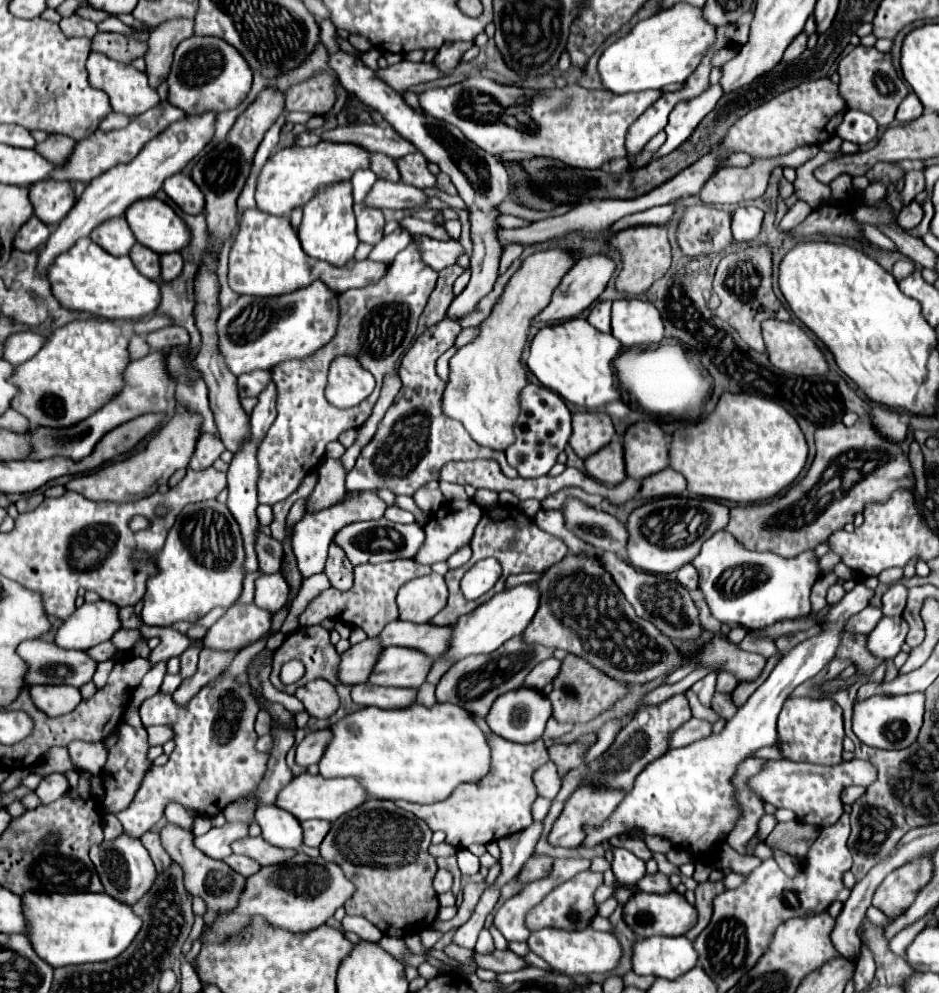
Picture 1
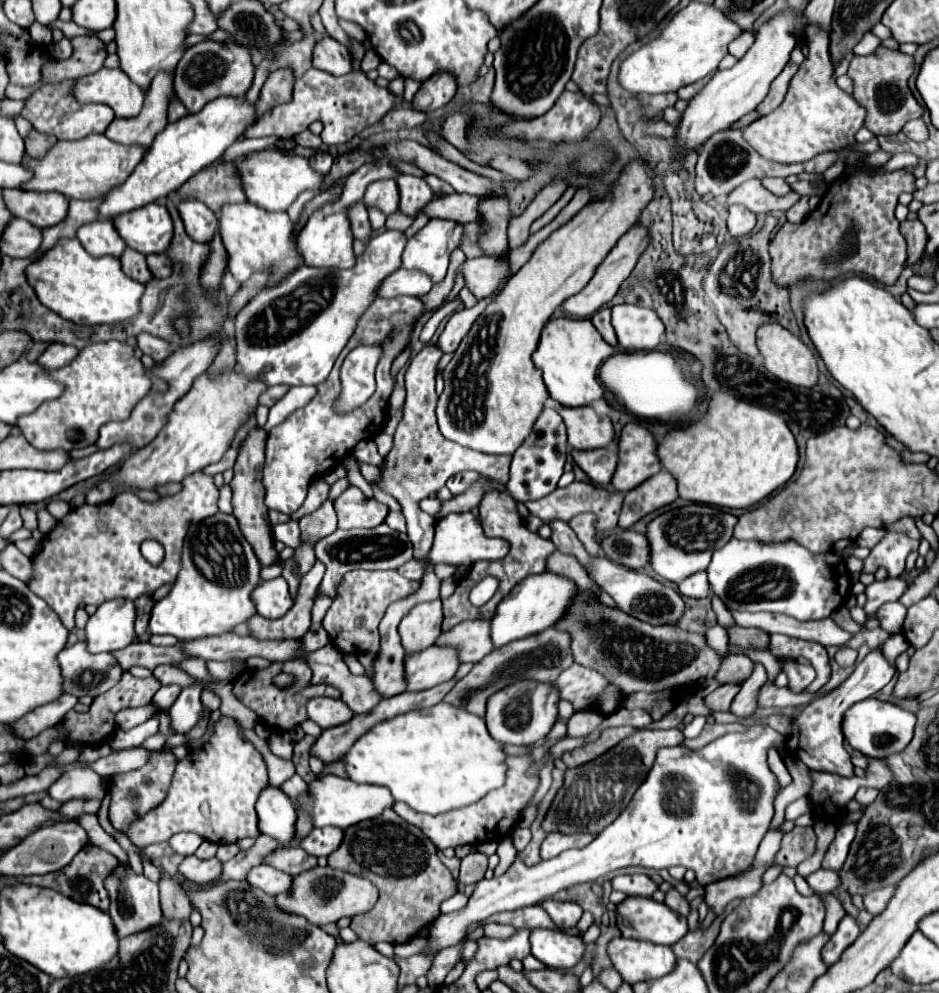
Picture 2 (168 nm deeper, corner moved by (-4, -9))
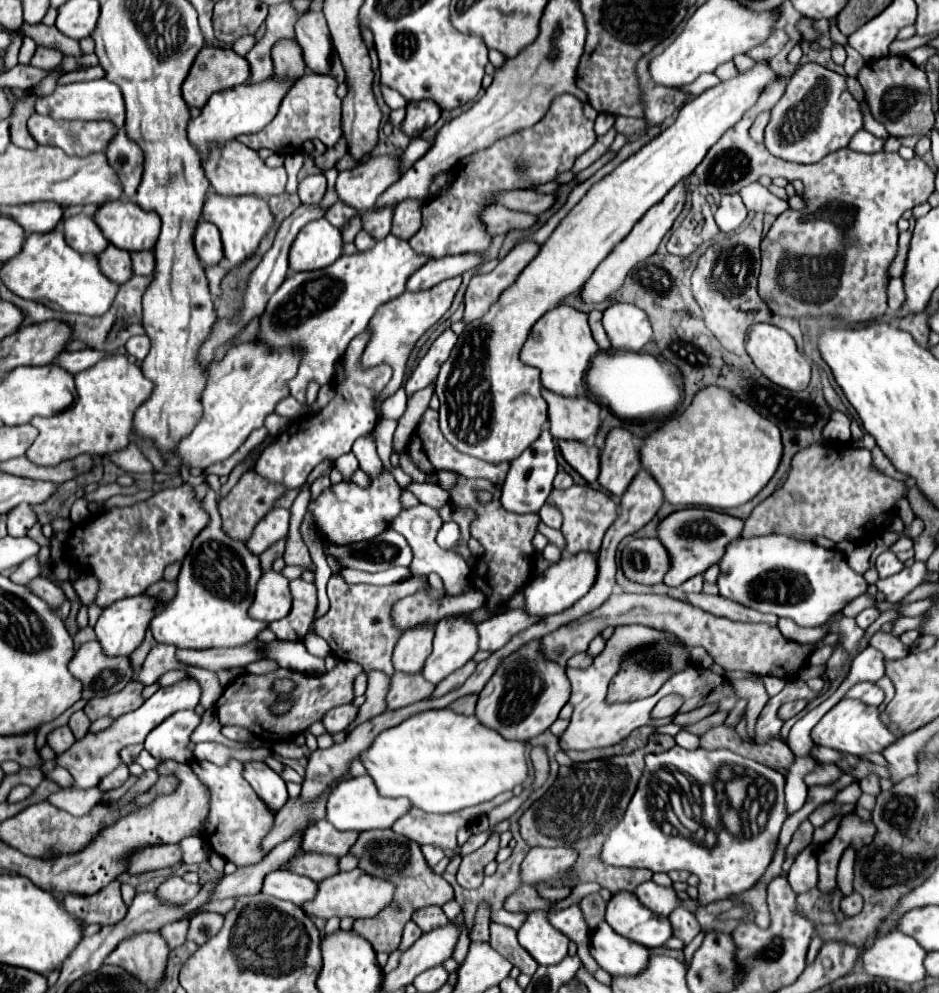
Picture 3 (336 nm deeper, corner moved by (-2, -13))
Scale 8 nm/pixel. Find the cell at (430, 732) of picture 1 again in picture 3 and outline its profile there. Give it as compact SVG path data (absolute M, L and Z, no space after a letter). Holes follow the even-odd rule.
M444 708L422 712L420 716L404 720L396 728L384 730L374 740L374 744L362 752L362 762L382 796L412 798L412 804L416 808L444 814L484 804L494 796L524 784L528 778L528 762L524 750L526 750L524 742L502 738L496 730L480 724L476 716L464 716L456 714L450 708Z

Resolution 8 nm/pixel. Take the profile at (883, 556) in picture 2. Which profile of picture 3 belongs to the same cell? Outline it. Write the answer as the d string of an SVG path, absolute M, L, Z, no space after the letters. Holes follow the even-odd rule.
M884 552L884 554L880 554L880 556L876 558L876 564L874 564L874 566L876 566L880 578L888 578L888 576L892 576L892 574L896 574L896 572L900 572L900 570L904 568L904 564L896 558L894 552Z

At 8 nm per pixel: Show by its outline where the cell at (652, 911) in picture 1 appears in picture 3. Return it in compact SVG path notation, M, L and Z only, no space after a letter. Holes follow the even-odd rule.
M616 892L610 898L606 906L606 922L620 936L630 938L646 948L664 946L672 936L670 922L652 914L632 892Z

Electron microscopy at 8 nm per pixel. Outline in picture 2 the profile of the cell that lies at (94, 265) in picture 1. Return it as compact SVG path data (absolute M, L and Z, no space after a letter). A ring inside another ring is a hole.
M76 238L60 240L40 260L32 262L30 270L26 272L30 278L30 286L34 286L40 302L74 324L116 324L140 312L144 284L128 278L118 258L94 258Z

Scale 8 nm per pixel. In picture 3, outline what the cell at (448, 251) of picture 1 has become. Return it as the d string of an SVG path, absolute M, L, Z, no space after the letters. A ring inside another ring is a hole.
M522 242L490 274L474 276L464 296L466 312L462 316L462 322L468 326L470 322L478 320L480 314L488 312L490 306L500 298L500 294L506 288L510 288L520 276L520 272L532 262L532 258L536 258L538 250L540 250L540 244Z

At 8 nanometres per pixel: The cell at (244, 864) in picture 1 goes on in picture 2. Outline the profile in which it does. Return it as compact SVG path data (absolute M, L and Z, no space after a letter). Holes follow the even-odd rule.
M266 864L254 866L254 868L248 872L248 876L246 876L246 880L248 880L252 886L264 890L264 892L270 894L270 896L274 896L274 894L278 894L278 892L290 890L290 878L292 878L292 876L286 876L286 874L274 870L274 868L266 866Z

